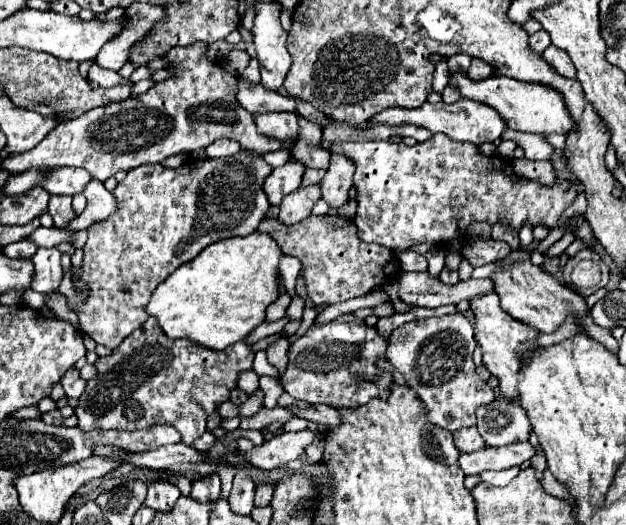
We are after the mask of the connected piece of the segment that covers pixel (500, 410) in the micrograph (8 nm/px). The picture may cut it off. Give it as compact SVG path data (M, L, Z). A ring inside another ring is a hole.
M496 399L486 407L480 407L478 413L478 431L486 445L502 447L520 441L528 441L532 431L526 411L516 401Z

